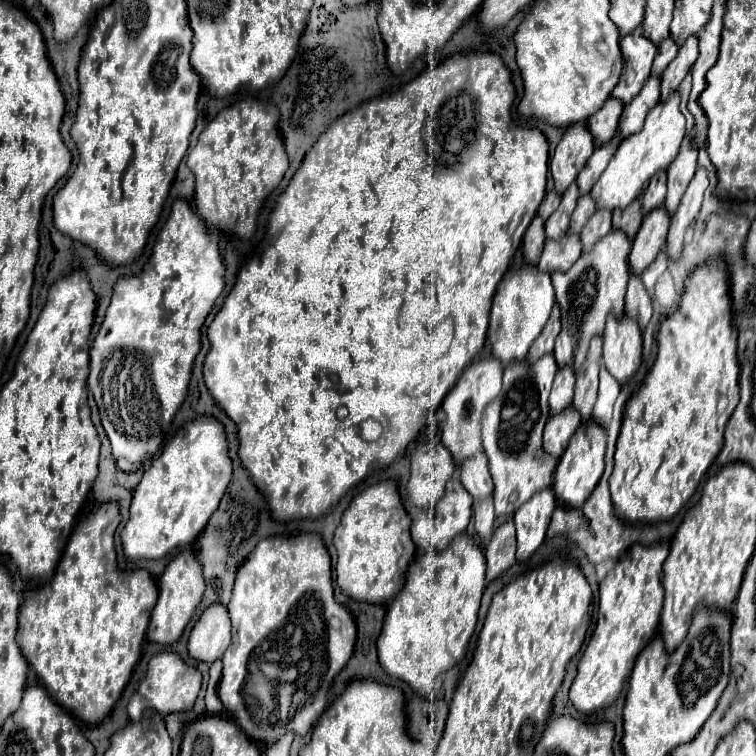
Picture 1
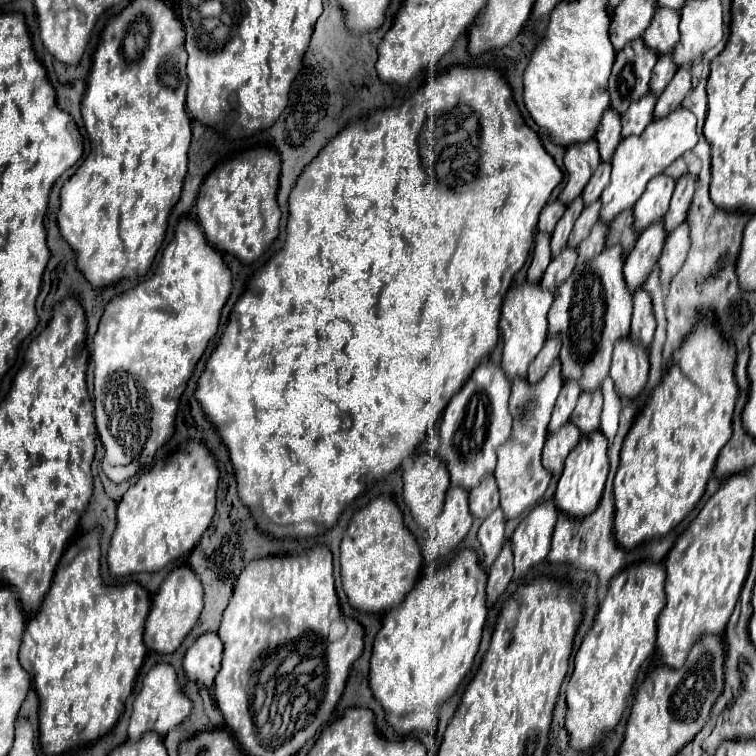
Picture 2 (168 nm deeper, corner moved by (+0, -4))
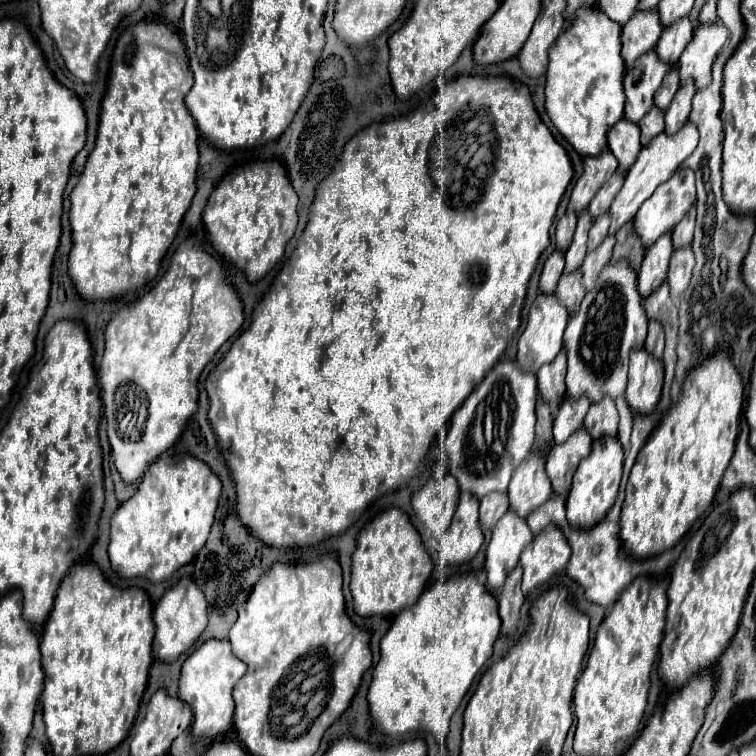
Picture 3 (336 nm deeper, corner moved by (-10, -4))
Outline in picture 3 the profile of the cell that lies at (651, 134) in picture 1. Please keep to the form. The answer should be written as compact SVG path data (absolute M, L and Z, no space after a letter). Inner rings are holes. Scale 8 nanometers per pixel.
M686 121L686 125L678 133L674 133L674 135L660 133L648 145L642 147L636 163L630 167L624 185L618 191L618 195L616 195L616 199L614 199L612 207L610 207L610 217L612 217L610 235L614 235L624 223L634 219L636 211L640 209L640 205L656 191L656 187L660 187L664 181L668 181L668 177L672 177L672 173L680 167L680 163L688 155L692 155L696 145L698 145L698 127L692 121Z

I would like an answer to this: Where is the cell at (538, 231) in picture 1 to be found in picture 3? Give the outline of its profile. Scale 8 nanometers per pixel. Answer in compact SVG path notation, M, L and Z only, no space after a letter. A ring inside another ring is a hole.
M554 251L546 259L542 275L540 275L540 291L542 293L554 293L556 283L562 275L562 269L564 269L564 251Z

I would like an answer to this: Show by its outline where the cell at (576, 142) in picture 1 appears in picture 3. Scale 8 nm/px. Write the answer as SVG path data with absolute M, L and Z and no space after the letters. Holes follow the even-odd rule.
M604 149L598 157L584 157L584 173L576 181L568 207L574 211L582 211L588 207L594 193L602 187L604 181L618 169L616 157Z

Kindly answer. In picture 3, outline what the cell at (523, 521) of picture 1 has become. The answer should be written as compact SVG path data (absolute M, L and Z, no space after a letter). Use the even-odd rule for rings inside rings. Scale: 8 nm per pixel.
M546 525L534 541L522 551L520 565L524 569L522 591L528 593L534 587L548 581L554 573L560 573L570 559L570 545L556 525Z

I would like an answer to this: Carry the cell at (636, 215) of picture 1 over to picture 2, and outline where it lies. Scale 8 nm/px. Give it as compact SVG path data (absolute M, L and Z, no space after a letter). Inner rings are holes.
M628 211L610 223L610 233L608 233L606 245L622 245L624 255L628 255L632 251L636 239L638 239L638 235L632 227L632 211Z

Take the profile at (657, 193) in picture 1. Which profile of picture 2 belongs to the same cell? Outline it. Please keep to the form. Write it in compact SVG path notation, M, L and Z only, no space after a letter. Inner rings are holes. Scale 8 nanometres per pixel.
M664 173L656 175L648 183L644 197L640 197L640 201L634 205L634 229L638 233L642 233L648 225L660 221L666 215L674 185L676 181Z

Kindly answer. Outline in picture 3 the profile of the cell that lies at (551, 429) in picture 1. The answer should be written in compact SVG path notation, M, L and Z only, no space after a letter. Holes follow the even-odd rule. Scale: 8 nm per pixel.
M578 429L560 445L552 445L552 449L546 455L546 473L552 483L554 493L564 493L570 489L574 469L578 463L590 455L592 437L586 433L586 429Z

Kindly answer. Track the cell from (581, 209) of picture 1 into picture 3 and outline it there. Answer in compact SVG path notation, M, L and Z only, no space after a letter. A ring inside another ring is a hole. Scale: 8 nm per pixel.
M608 213L594 219L594 223L590 227L590 233L588 233L588 251L596 249L604 241L604 237L608 235L608 225L610 225L610 215Z

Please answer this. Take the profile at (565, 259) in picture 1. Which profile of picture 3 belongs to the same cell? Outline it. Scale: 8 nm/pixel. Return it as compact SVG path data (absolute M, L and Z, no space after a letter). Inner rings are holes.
M576 269L574 273L562 273L558 287L556 287L556 297L558 301L562 301L562 305L568 307L568 311L576 311L582 297L584 297L584 287L582 287L582 275L580 269Z

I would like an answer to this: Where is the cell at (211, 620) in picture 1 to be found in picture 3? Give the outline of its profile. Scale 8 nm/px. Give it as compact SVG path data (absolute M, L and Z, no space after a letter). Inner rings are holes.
M206 641L202 643L182 665L180 675L180 699L194 711L192 735L216 737L228 731L234 715L232 689L246 675L246 665L232 653L230 641Z

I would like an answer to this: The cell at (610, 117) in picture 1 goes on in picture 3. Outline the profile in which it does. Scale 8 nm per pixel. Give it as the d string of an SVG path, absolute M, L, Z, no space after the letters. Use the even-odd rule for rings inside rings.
M618 121L608 133L608 147L620 163L620 171L628 171L636 161L642 145L640 145L640 129L632 121Z

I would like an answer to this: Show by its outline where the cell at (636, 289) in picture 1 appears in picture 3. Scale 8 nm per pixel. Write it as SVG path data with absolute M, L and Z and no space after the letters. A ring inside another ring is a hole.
M656 319L648 321L648 339L646 339L646 351L652 353L654 357L662 359L662 351L664 351L664 329Z

